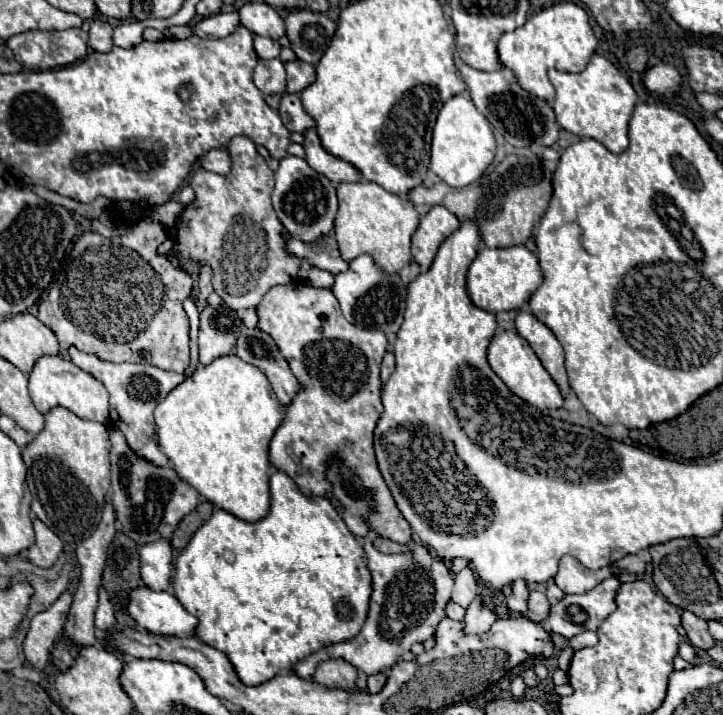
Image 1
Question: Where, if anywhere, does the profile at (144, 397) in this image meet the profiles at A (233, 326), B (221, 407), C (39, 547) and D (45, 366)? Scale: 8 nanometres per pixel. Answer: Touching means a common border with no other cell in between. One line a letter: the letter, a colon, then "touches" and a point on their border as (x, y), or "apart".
A: touches (198, 337)
B: touches (154, 410)
C: apart
D: touches (100, 383)

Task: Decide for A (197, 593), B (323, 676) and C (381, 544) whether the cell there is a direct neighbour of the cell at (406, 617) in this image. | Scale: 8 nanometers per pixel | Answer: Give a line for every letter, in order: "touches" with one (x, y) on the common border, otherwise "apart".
A: touches (364, 620)
B: touches (335, 658)
C: touches (390, 553)

